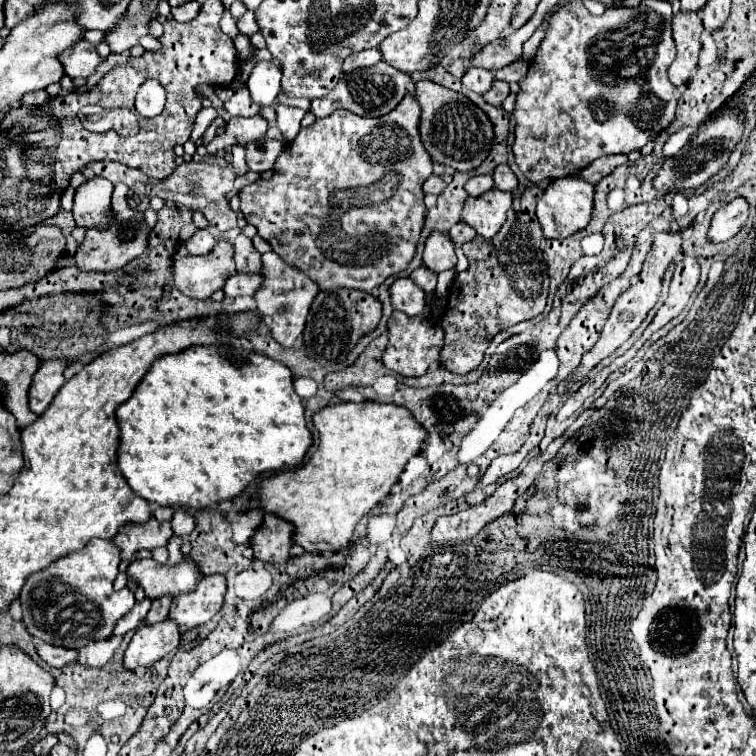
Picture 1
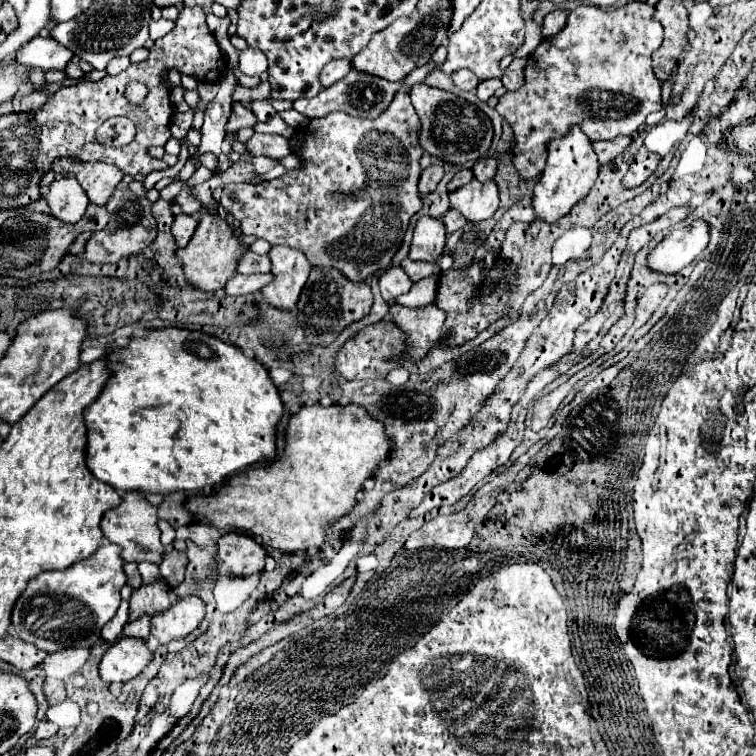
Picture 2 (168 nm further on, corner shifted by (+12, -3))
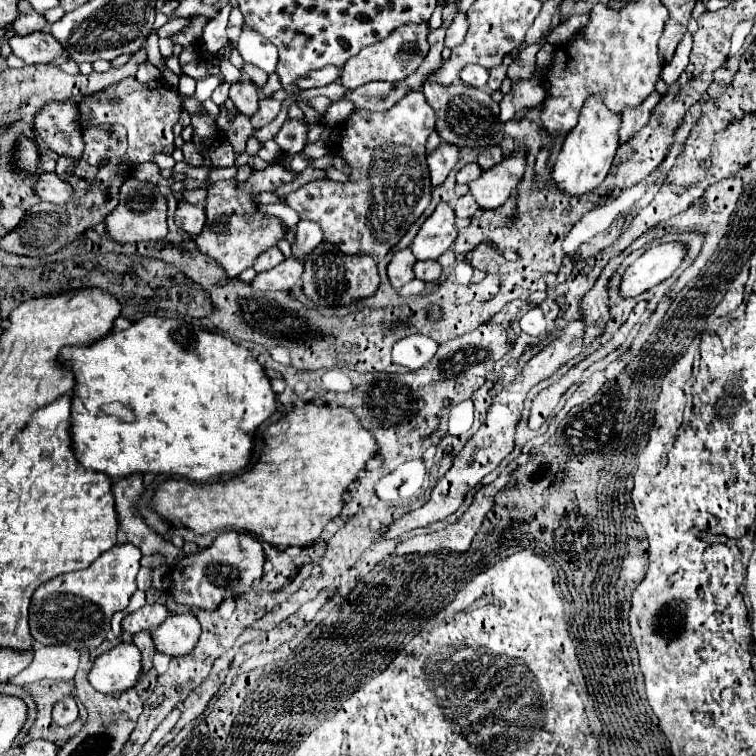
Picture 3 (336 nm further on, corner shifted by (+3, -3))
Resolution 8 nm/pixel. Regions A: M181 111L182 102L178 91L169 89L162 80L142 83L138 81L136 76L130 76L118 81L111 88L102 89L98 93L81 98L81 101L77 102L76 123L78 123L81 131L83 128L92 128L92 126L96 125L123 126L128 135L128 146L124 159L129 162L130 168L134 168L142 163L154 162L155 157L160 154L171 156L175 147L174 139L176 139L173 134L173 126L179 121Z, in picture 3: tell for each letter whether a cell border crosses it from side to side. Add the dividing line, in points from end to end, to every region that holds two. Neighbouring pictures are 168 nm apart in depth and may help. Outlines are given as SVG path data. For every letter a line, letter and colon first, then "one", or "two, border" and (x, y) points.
A: one

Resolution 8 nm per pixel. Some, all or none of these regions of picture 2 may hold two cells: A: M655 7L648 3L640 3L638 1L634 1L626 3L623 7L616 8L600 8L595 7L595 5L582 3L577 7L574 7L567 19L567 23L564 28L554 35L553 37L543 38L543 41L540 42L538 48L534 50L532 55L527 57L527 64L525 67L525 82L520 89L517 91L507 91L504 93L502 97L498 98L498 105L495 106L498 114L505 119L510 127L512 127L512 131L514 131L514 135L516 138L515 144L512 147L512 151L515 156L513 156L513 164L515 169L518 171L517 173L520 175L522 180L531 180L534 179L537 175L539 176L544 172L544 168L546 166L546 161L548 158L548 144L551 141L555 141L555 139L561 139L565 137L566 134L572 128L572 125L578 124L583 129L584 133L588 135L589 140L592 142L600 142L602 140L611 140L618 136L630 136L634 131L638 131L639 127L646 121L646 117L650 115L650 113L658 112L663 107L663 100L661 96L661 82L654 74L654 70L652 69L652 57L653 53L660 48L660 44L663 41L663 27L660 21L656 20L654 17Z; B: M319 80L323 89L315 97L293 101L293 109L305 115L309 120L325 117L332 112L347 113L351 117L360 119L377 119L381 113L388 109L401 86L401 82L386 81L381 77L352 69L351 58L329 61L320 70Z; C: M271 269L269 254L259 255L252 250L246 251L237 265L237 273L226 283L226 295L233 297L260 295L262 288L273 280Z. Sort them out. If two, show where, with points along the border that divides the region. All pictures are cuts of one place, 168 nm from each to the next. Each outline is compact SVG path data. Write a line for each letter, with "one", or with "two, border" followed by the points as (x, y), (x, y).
A: one
B: two, border (352, 69), (342, 78), (323, 88)
C: two, border (270, 272), (253, 273), (237, 273)

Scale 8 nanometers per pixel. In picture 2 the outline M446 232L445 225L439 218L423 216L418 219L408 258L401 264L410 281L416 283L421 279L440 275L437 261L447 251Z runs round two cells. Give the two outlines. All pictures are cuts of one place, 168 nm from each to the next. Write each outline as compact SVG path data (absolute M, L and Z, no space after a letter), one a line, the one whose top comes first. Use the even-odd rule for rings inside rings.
M423 216L418 219L407 257L414 261L439 261L443 252L447 251L446 232L439 218Z
M406 258L402 261L401 267L403 267L404 272L413 283L421 281L421 279L439 276L441 273L437 262L414 261Z

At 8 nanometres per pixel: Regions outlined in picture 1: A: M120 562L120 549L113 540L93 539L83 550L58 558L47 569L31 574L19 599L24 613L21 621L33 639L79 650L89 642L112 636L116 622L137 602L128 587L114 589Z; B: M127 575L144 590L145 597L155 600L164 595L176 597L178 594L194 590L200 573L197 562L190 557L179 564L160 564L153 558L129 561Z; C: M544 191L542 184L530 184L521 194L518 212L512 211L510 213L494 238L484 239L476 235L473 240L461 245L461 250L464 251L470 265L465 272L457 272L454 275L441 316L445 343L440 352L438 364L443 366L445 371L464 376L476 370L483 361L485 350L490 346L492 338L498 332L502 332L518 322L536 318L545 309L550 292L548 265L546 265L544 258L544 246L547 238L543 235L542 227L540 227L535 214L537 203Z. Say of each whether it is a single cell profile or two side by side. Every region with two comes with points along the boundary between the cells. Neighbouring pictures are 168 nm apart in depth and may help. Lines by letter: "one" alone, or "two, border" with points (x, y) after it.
A: one
B: one
C: one

